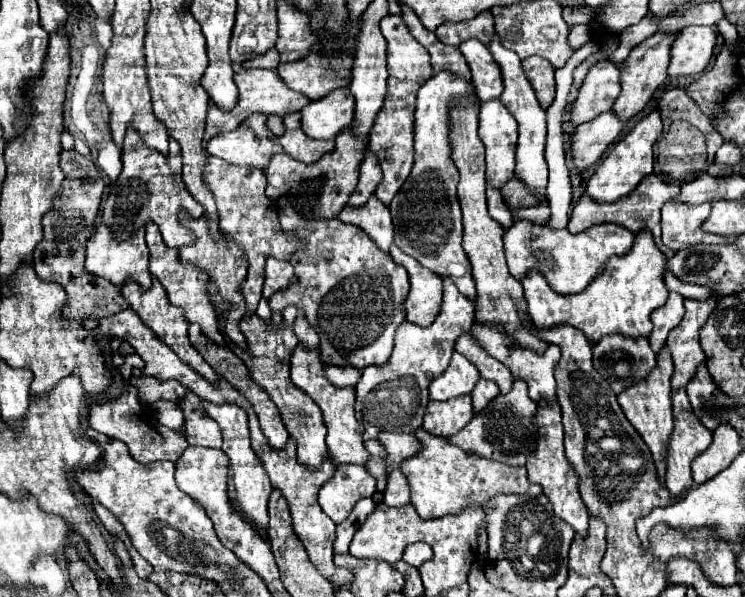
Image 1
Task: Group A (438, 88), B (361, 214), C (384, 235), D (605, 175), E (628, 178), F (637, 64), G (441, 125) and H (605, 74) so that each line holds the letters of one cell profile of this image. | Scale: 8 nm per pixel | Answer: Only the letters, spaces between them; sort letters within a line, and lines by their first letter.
A G
B C
D E
F
H

